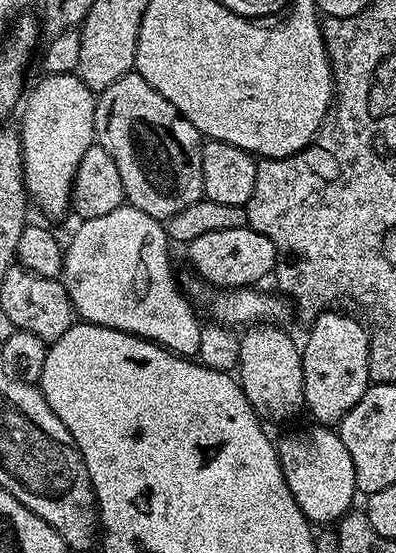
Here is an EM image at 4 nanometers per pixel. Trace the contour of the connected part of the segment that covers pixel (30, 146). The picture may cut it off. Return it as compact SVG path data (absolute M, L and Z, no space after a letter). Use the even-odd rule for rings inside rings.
M78 74L47 75L32 91L30 88L22 104L23 120L17 123L17 130L23 150L23 184L27 187L27 198L55 219L71 211L71 186L77 165L81 165L85 149L96 142L96 98L96 92L89 90Z

